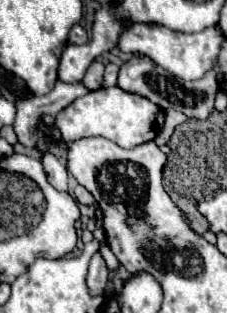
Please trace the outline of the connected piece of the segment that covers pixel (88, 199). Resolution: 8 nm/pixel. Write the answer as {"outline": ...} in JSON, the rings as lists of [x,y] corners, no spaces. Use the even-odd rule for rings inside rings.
{"outline":[[[75,185],[73,187],[73,193],[75,193],[75,199],[83,205],[95,205],[95,197],[83,187],[83,185]]]}

